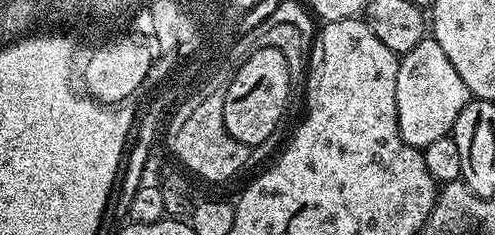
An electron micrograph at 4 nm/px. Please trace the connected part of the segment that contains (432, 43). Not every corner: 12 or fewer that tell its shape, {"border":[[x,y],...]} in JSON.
{"border":[[426,36],[400,55],[399,132],[424,148],[450,137],[470,101]]}

